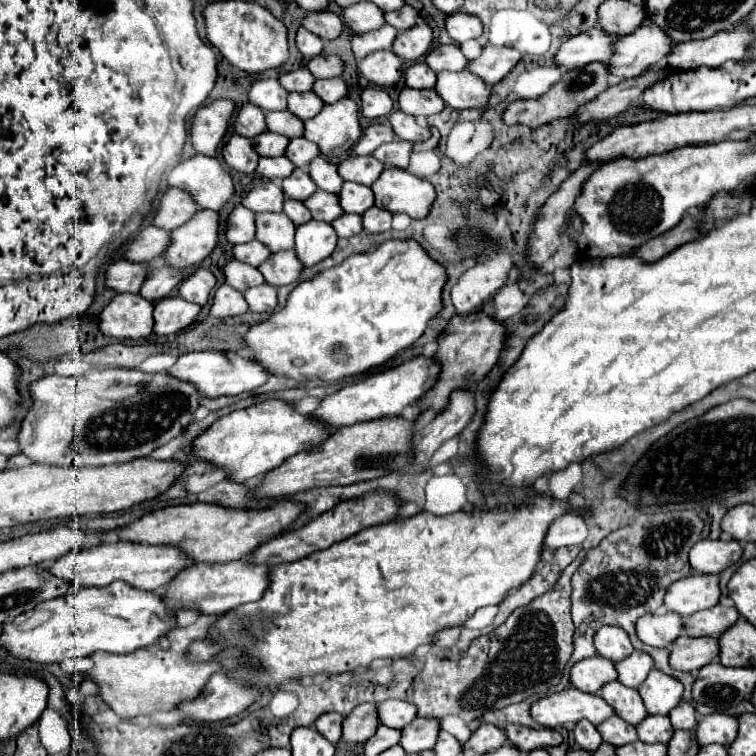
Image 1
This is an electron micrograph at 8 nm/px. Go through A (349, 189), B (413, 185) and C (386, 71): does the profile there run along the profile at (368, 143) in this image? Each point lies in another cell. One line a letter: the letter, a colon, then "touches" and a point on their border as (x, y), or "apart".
A: apart
B: apart
C: apart

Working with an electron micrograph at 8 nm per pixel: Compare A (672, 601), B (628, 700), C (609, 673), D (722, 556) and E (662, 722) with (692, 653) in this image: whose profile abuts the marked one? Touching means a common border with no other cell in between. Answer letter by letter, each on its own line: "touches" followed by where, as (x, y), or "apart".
A: apart
B: apart
C: apart
D: apart
E: apart

